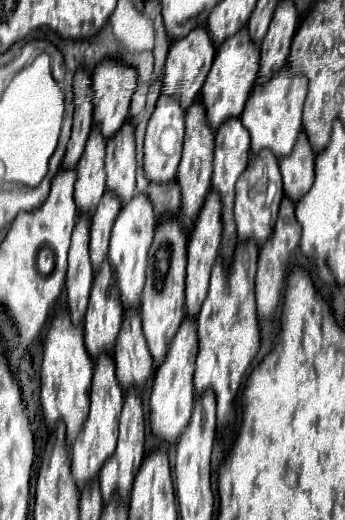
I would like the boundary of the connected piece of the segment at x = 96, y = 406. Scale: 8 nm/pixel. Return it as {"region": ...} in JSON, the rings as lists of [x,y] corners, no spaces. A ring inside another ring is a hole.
{"region":[[[100,355],[96,365],[94,365],[94,379],[92,379],[92,391],[90,391],[90,415],[74,441],[72,447],[72,477],[76,481],[76,487],[84,485],[84,481],[96,481],[98,473],[108,457],[116,451],[116,441],[118,441],[118,421],[120,421],[120,411],[124,403],[124,391],[116,379],[114,373],[114,361],[110,355]]]}

